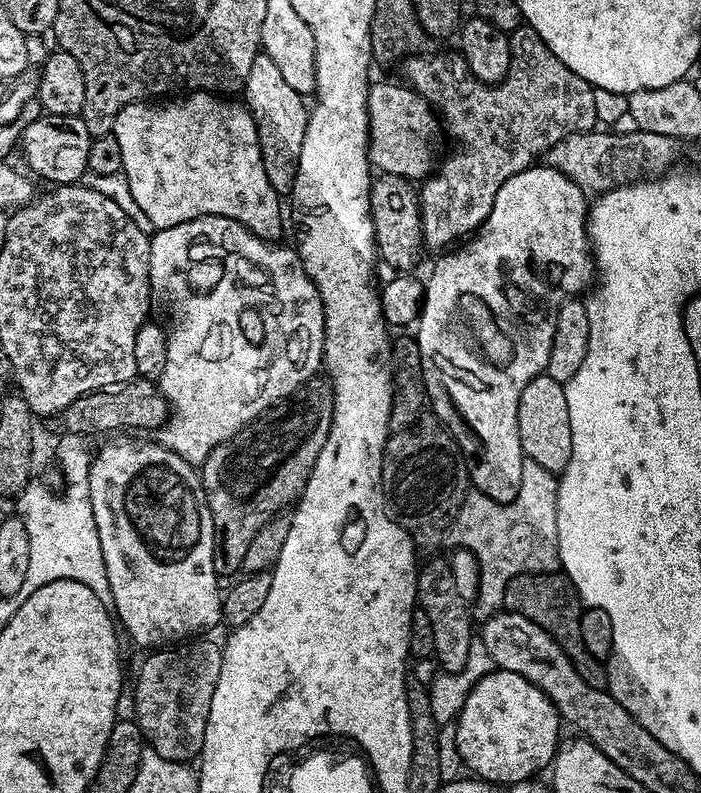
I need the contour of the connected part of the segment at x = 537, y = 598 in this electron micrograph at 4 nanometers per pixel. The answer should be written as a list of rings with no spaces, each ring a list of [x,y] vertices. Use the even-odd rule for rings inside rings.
[[[559,571],[524,572],[506,586],[503,607],[509,612],[522,614],[522,618],[530,618],[530,622],[542,626],[542,630],[546,630],[546,634],[550,634],[550,638],[558,642],[558,646],[570,658],[578,674],[582,674],[582,678],[586,678],[590,686],[607,689],[608,674],[605,665],[603,663],[600,665],[592,657],[592,652],[584,641],[584,628],[580,625],[580,612],[582,613],[580,595],[574,590],[567,576]]]

